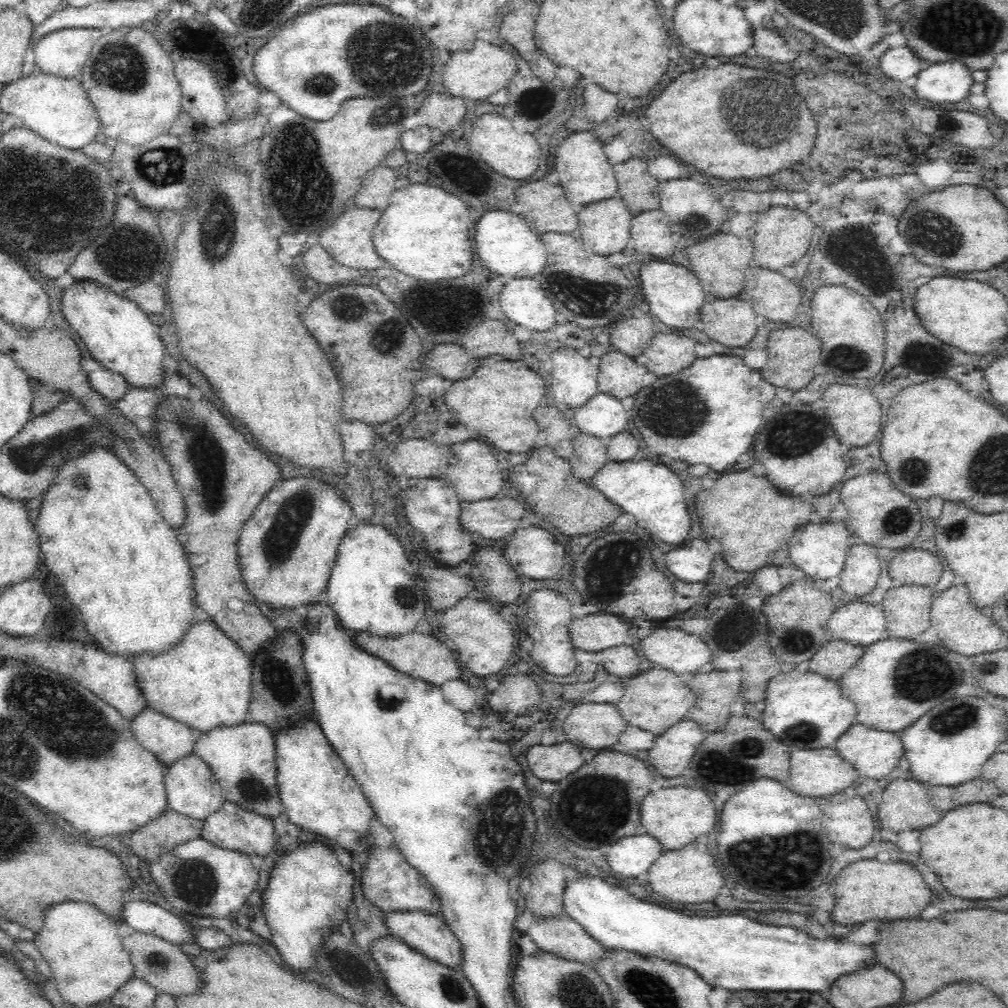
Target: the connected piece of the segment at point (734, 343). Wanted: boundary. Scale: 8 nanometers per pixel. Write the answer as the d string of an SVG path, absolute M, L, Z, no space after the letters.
M710 297L706 303L701 306L700 318L694 328L704 331L711 340L720 342L728 348L740 348L746 346L758 330L754 321L756 314L752 305L747 300L730 297L720 299Z

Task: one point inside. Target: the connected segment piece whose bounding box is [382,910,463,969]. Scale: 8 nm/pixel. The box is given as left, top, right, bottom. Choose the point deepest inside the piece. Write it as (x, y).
(429, 934)

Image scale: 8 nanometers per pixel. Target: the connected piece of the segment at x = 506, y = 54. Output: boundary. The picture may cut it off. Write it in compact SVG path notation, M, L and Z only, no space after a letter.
M476 38L472 50L456 52L450 56L450 60L444 68L444 76L442 76L443 91L458 98L486 102L489 96L507 87L515 70L515 58L510 51Z

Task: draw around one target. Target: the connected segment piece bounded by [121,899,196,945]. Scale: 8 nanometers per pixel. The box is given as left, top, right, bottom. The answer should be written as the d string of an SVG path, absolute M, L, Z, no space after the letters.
M132 902L123 904L123 922L132 930L140 933L150 933L173 945L195 943L194 928L189 918L181 918L156 904L148 902Z

